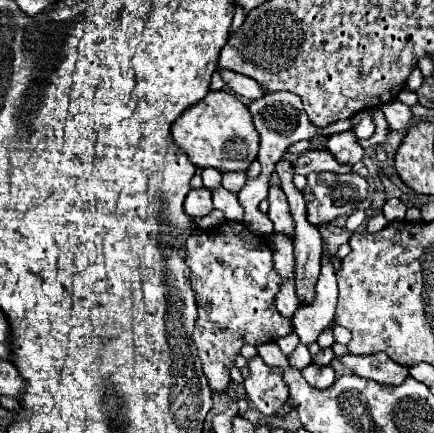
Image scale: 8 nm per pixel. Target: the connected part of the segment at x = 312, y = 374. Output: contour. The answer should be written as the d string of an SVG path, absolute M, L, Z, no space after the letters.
M309 364L307 368L301 370L303 378L307 380L307 384L311 384L313 388L327 388L333 384L335 380L335 370L331 366L319 366L319 364Z

